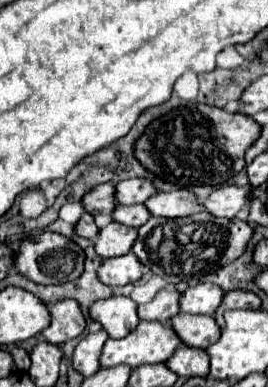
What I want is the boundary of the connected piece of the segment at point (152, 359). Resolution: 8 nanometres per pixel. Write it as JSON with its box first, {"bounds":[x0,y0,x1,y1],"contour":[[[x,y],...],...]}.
{"bounds":[101,321,183,369],"contour":[[[141,321],[127,337],[107,339],[101,355],[101,367],[125,363],[135,369],[143,363],[163,363],[179,345],[183,345],[183,341],[169,323]]]}

